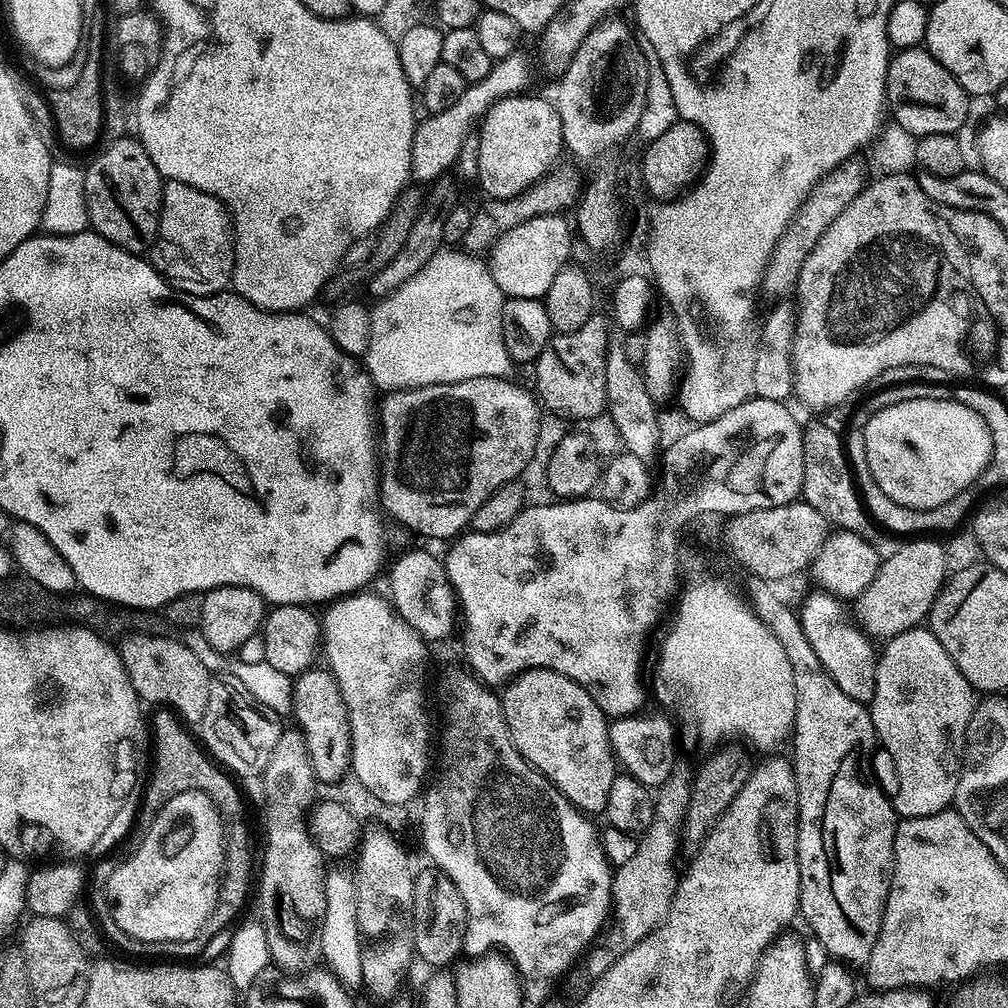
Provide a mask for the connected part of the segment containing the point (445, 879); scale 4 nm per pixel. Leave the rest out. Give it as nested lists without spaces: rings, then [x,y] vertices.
[[[434,867],[416,872],[414,882],[412,918],[412,946],[413,953],[420,957],[432,968],[448,966],[462,948],[462,934],[465,935],[467,927],[467,912],[465,903],[458,888],[443,871]]]

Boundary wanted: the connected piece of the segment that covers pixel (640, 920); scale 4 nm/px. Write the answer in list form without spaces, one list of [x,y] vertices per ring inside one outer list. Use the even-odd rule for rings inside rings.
[[[679,774],[671,775],[659,786],[654,796],[652,820],[639,837],[634,858],[615,869],[612,878],[614,923],[611,925],[612,933],[608,936],[608,948],[593,947],[587,957],[593,977],[602,975],[616,961],[619,953],[630,950],[635,944],[642,942],[642,938],[646,938],[646,934],[654,931],[666,918],[678,883],[676,851],[679,853],[682,848],[684,811],[688,805],[689,787],[689,777]]]

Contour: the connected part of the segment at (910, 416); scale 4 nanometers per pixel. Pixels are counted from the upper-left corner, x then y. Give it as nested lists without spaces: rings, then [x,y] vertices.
[[[914,398],[910,402],[898,402],[898,406],[886,406],[882,410],[878,410],[878,414],[874,414],[874,418],[870,418],[870,422],[866,422],[864,445],[866,446],[866,462],[870,462],[870,474],[874,478],[874,482],[878,482],[882,494],[886,494],[886,498],[898,502],[898,506],[906,506],[914,510],[930,510],[934,506],[942,506],[946,502],[950,502],[950,498],[962,494],[962,490],[973,487],[977,478],[986,470],[986,466],[992,460],[992,439],[990,430],[986,430],[986,422],[982,422],[980,415],[974,410],[970,410],[970,406],[962,406],[956,400]]]

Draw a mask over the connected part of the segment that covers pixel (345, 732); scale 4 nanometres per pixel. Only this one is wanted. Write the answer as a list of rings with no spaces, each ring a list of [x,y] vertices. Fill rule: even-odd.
[[[313,666],[295,677],[291,707],[296,708],[298,731],[304,736],[317,781],[321,785],[336,784],[344,775],[347,777],[352,767],[352,735],[346,702],[342,702],[342,690],[338,690],[331,671],[324,666]]]

